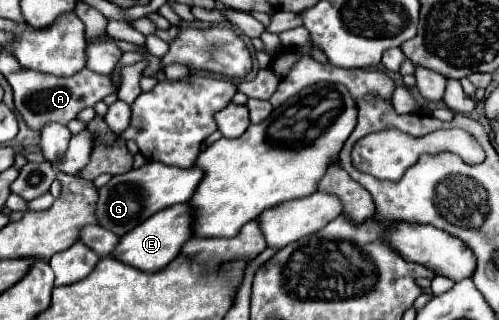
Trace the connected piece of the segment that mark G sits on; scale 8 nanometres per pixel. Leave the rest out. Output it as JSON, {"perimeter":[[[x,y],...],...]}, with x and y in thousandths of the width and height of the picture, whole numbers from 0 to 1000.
{"perimeter":[[[295,506],[275,531],[259,531],[251,544],[226,550],[206,588],[198,588],[194,656],[190,656],[198,706],[222,719],[226,731],[246,738],[255,719],[271,713],[279,694],[295,688],[311,663],[375,631],[387,613],[403,556],[407,538],[399,525],[363,531],[363,525],[331,519],[323,506]]]}

